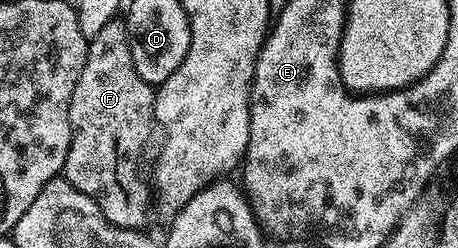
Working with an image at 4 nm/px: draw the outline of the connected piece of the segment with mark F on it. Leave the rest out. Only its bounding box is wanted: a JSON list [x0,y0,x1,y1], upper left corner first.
[61,18,156,230]

